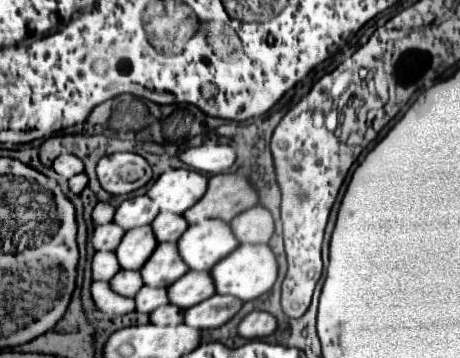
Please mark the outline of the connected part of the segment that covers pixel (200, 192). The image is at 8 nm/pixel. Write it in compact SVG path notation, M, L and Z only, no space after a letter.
M169 169L153 183L147 195L161 211L181 215L205 195L207 183L209 177L193 169Z

